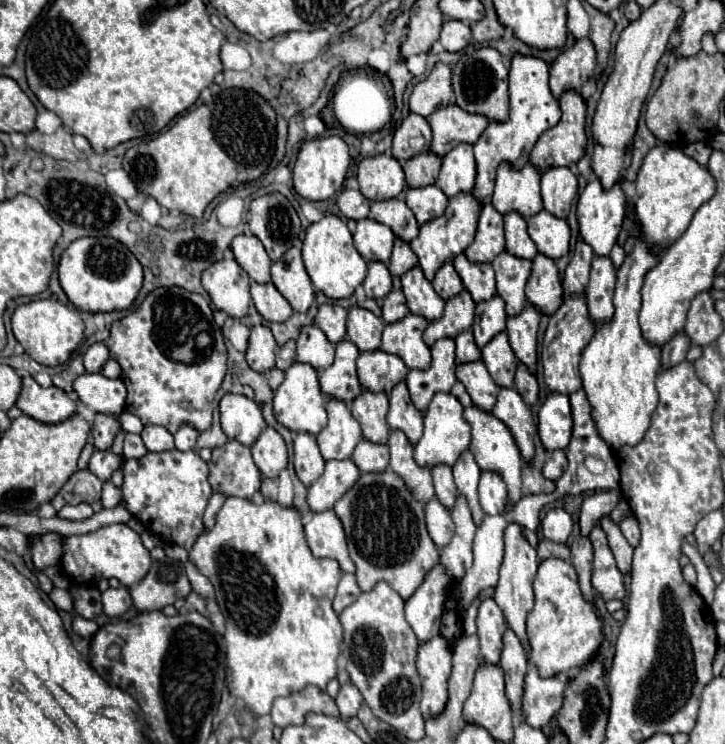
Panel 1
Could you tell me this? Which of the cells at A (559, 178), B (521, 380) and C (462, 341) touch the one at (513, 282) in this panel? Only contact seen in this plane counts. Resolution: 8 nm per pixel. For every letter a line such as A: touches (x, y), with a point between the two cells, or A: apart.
A: apart
B: apart
C: apart

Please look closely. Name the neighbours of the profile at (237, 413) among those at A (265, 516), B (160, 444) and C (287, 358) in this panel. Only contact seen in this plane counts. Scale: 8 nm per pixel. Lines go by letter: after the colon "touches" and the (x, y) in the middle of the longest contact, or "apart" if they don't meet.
A: apart
B: apart
C: apart

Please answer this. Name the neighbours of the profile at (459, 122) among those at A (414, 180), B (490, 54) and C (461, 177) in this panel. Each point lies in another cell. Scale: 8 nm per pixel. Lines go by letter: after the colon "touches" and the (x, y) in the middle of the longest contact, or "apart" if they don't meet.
A: touches (435, 153)
B: touches (471, 111)
C: touches (457, 145)

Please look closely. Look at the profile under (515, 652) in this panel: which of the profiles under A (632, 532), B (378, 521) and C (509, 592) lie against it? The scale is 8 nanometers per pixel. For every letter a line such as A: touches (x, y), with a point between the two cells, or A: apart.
A: apart
B: apart
C: touches (517, 636)

